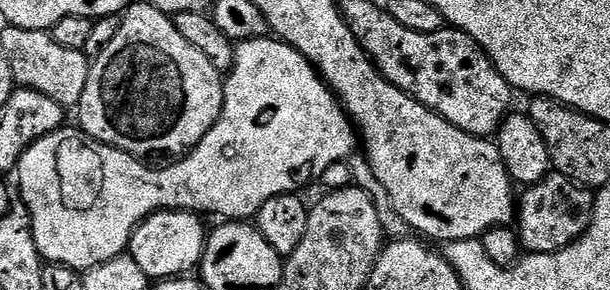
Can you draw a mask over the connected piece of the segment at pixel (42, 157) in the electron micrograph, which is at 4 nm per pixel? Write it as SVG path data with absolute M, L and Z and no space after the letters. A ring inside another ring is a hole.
M277 37L241 40L234 49L234 70L225 76L222 92L224 93L222 112L214 128L190 150L188 155L181 156L169 165L151 165L149 162L132 157L120 149L104 145L92 138L91 135L86 134L85 131L75 129L73 126L70 128L69 125L53 131L51 135L45 135L40 141L36 141L31 145L22 154L22 159L16 168L16 176L18 175L16 187L22 196L22 200L26 203L26 208L30 210L30 229L34 232L34 243L37 245L38 253L43 260L47 264L59 263L79 273L88 272L93 267L99 267L108 261L125 256L134 231L146 218L156 214L157 211L191 211L195 213L207 211L210 215L222 215L218 217L226 221L253 220L259 209L264 205L264 201L272 201L272 197L301 192L303 190L301 187L308 186L313 179L314 182L321 180L324 169L328 169L328 165L336 165L349 160L355 154L356 128L350 122L350 117L338 96L324 82L321 75L318 74L318 70L295 47L289 47L287 43L282 42Z

